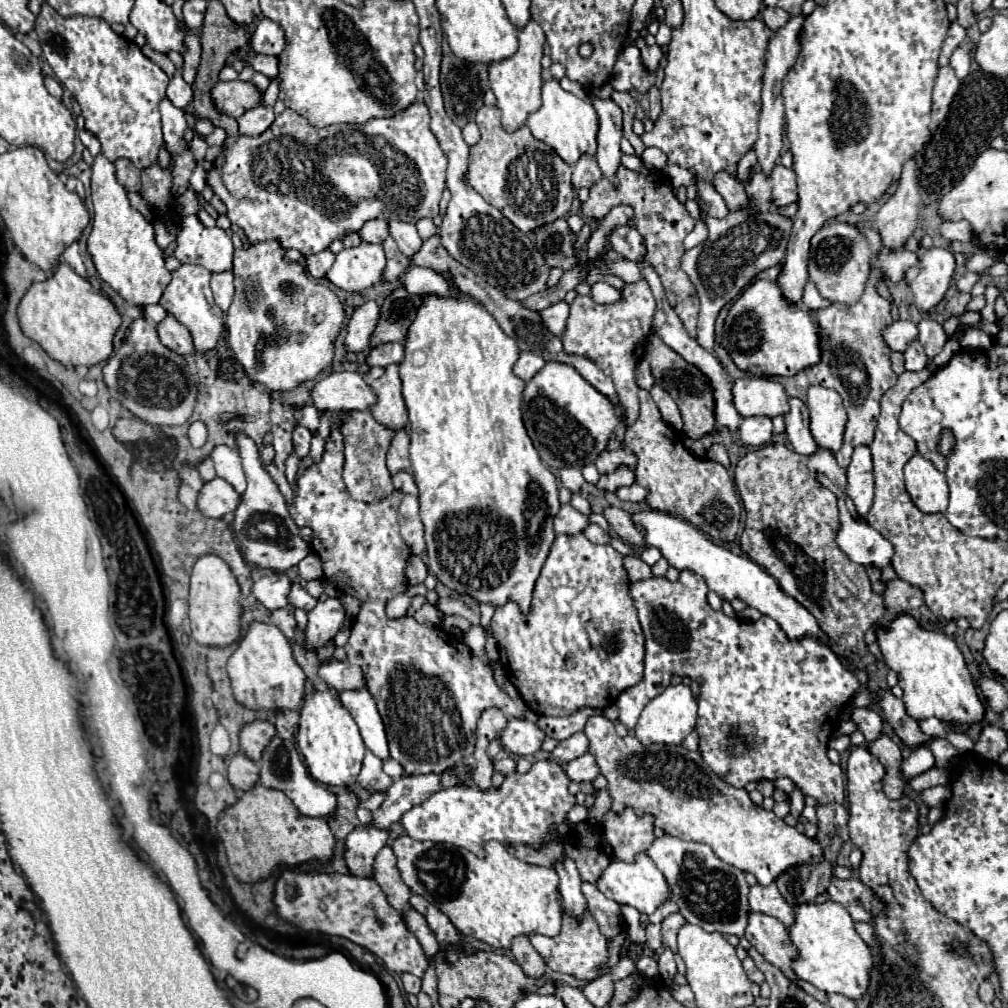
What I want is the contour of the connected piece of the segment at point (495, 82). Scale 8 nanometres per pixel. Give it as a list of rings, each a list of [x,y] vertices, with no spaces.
[[[530,21],[526,27],[518,31],[520,47],[516,51],[516,57],[510,57],[508,61],[498,61],[496,65],[490,65],[490,87],[498,99],[498,109],[502,111],[502,127],[508,133],[518,131],[526,125],[526,119],[530,113],[538,111],[542,105],[540,89],[542,89],[542,65],[540,59],[544,57],[544,31],[536,21]]]

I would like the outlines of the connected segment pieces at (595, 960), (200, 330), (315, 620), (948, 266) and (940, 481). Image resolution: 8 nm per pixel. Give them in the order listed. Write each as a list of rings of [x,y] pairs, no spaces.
[[[590,913],[584,915],[582,923],[576,923],[572,917],[564,915],[560,935],[556,935],[556,937],[532,935],[530,941],[552,971],[568,973],[568,975],[574,975],[580,979],[596,979],[608,971],[608,969],[604,969],[604,971],[600,969],[600,965],[608,959],[608,945],[604,941],[604,937],[600,935],[600,931],[596,929],[596,921],[592,921]]]
[[[182,265],[176,271],[172,271],[172,281],[164,289],[164,297],[160,299],[160,305],[172,313],[182,325],[186,325],[192,333],[196,351],[208,351],[214,349],[218,343],[218,337],[222,335],[224,321],[222,321],[222,309],[216,305],[212,289],[210,289],[210,271],[200,265]]]
[[[324,599],[318,601],[312,611],[308,611],[308,627],[306,627],[306,647],[318,649],[328,639],[332,639],[338,629],[346,621],[346,611],[340,599]]]
[[[930,247],[920,253],[918,275],[910,283],[914,303],[920,311],[928,311],[938,305],[954,275],[954,255],[944,247]]]
[[[914,455],[904,467],[904,477],[906,491],[922,513],[946,513],[948,483],[942,471],[922,455]]]

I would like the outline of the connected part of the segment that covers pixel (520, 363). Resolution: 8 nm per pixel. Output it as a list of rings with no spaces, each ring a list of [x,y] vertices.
[[[522,353],[520,359],[514,365],[514,373],[522,379],[522,381],[530,381],[542,367],[546,365],[544,357],[536,355],[536,353]]]

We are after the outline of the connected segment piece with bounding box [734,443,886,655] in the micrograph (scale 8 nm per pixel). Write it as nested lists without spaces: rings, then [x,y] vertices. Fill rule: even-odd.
[[[772,443],[756,453],[744,455],[738,461],[734,479],[746,509],[746,529],[740,537],[740,549],[760,567],[772,573],[772,577],[780,581],[780,587],[790,597],[800,601],[800,605],[804,605],[820,621],[820,627],[828,633],[828,637],[834,643],[838,643],[844,649],[850,649],[856,655],[866,655],[868,645],[864,641],[864,635],[870,627],[882,621],[886,609],[884,609],[882,597],[872,593],[864,567],[852,561],[846,561],[846,555],[838,549],[834,541],[836,529],[838,529],[836,495],[826,487],[822,487],[812,477],[812,473],[806,467],[806,461],[808,461],[806,457],[800,457],[796,451],[788,449],[782,443]],[[850,635],[858,639],[858,643],[852,647],[848,647]]]

